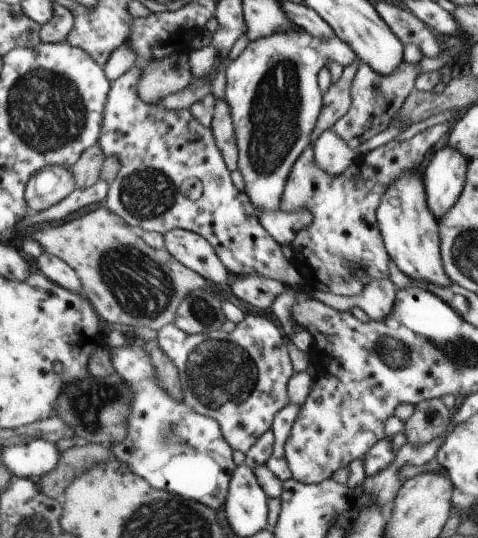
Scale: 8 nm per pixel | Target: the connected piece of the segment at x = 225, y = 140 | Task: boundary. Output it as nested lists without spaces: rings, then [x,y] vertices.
[[[215,96],[215,111],[210,126],[210,131],[215,137],[215,143],[225,159],[225,165],[229,171],[237,171],[239,169],[239,153],[236,143],[236,134],[233,121],[231,121],[231,111],[229,111],[229,105],[223,99],[219,99]]]

